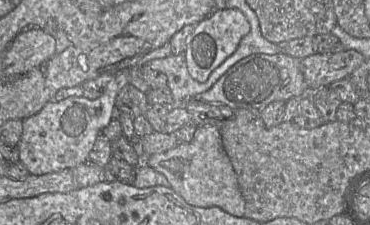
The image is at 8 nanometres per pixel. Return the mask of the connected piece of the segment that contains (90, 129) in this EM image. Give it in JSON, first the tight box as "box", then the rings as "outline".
{"box":[18,70,128,175],"outline":[[[121,70],[115,73],[114,79],[99,98],[71,96],[61,101],[49,101],[37,114],[24,119],[23,132],[18,144],[20,162],[30,174],[45,175],[74,169],[89,161],[89,154],[96,139],[103,128],[116,117],[116,98],[127,84],[128,70]]]}

